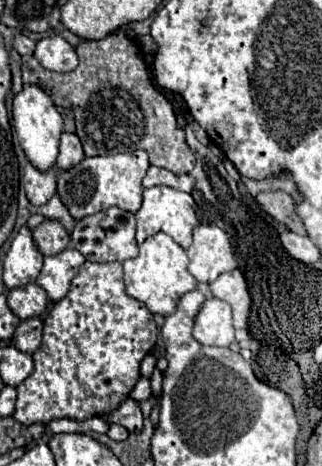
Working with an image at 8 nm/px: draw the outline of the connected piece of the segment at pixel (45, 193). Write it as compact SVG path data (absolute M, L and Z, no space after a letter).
M27 165L27 167L25 167L23 183L25 183L27 199L29 199L31 205L35 205L35 207L45 205L45 203L55 195L55 187L57 187L57 183L55 183L55 173L53 173L53 171L41 173L41 171L37 171L33 165Z

